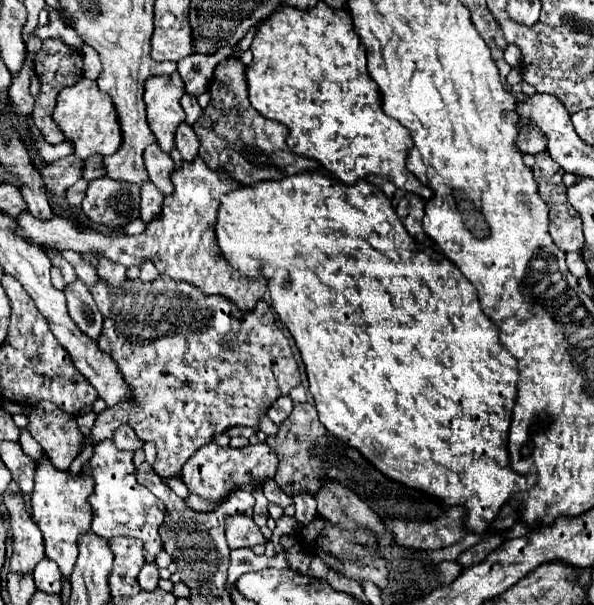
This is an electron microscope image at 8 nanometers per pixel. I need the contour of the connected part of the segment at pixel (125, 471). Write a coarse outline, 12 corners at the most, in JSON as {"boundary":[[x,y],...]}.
{"boundary":[[93,445],[83,465],[93,533],[161,551],[165,507],[137,483],[133,451]]}

